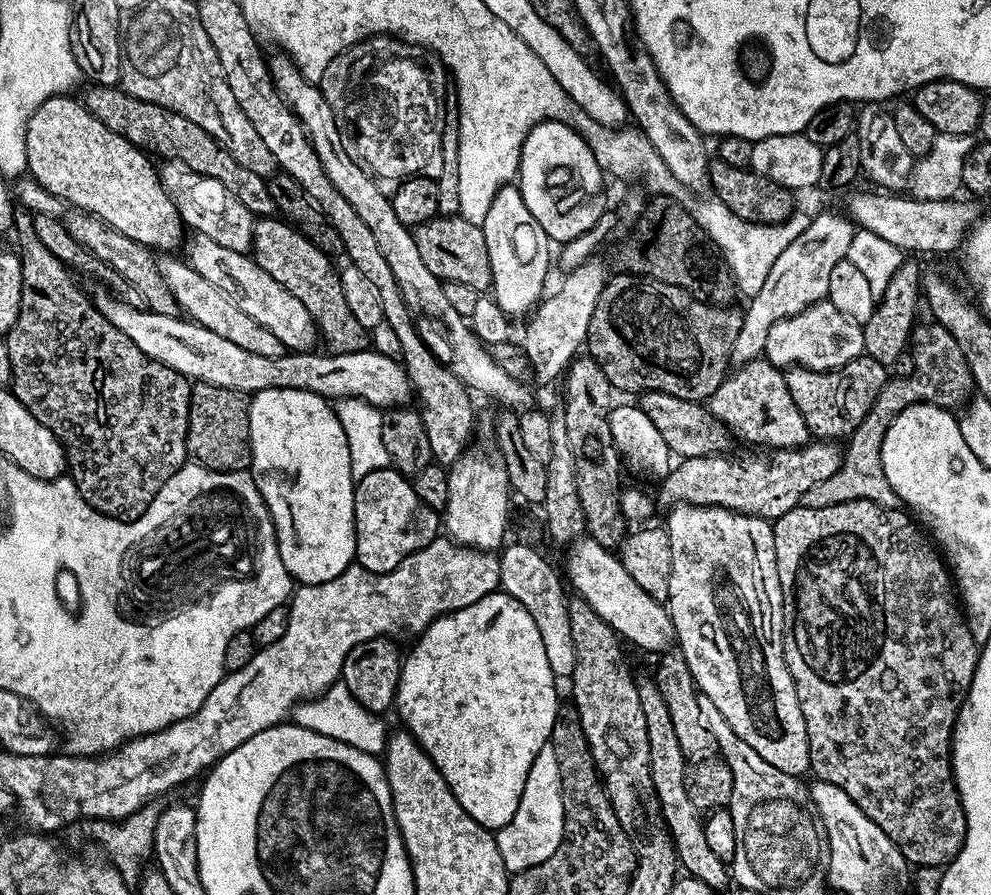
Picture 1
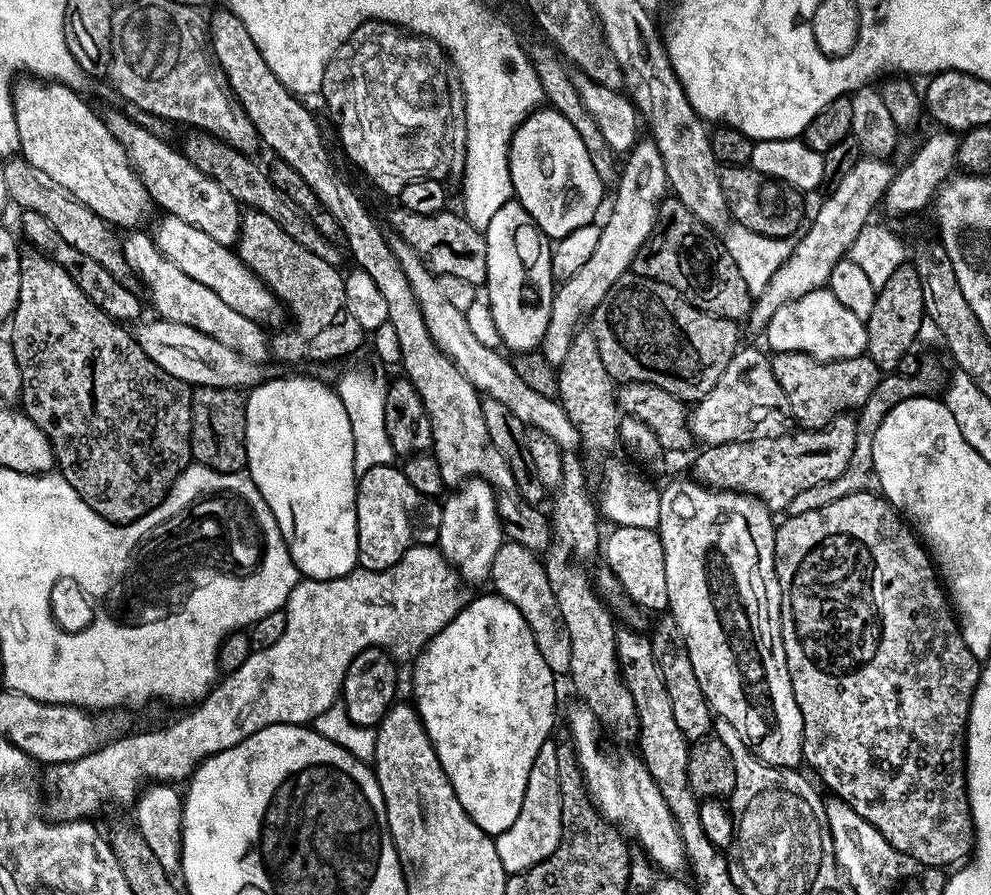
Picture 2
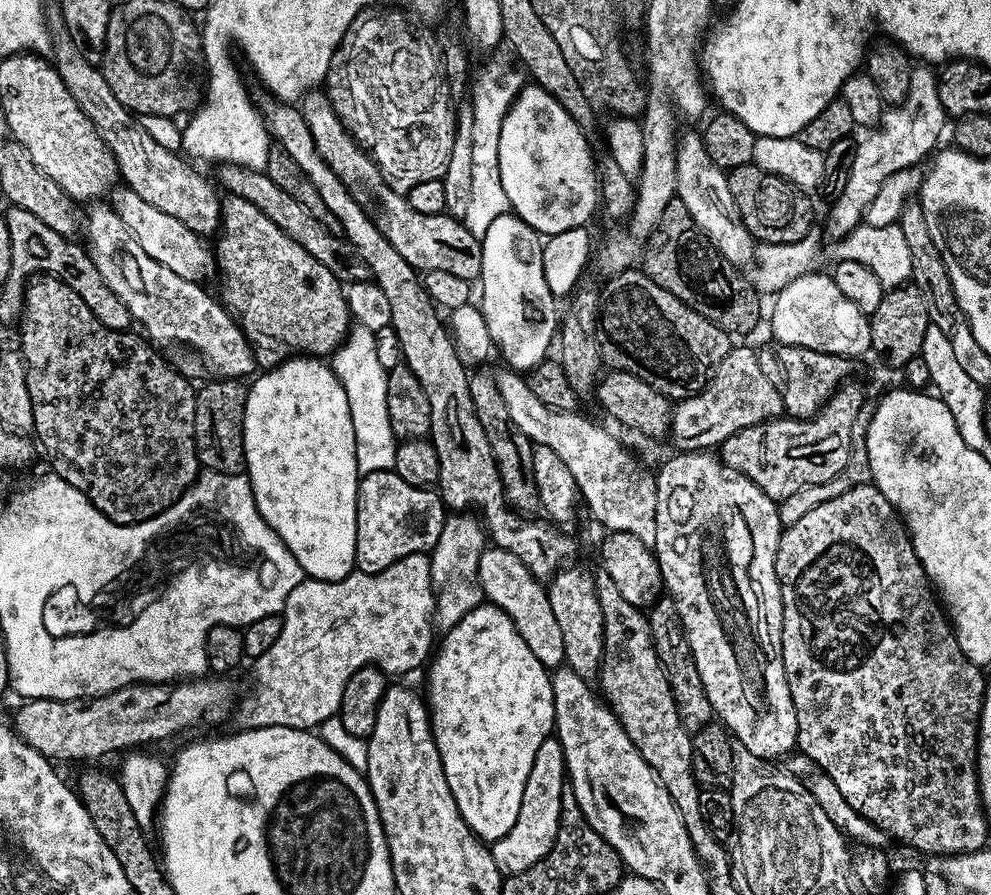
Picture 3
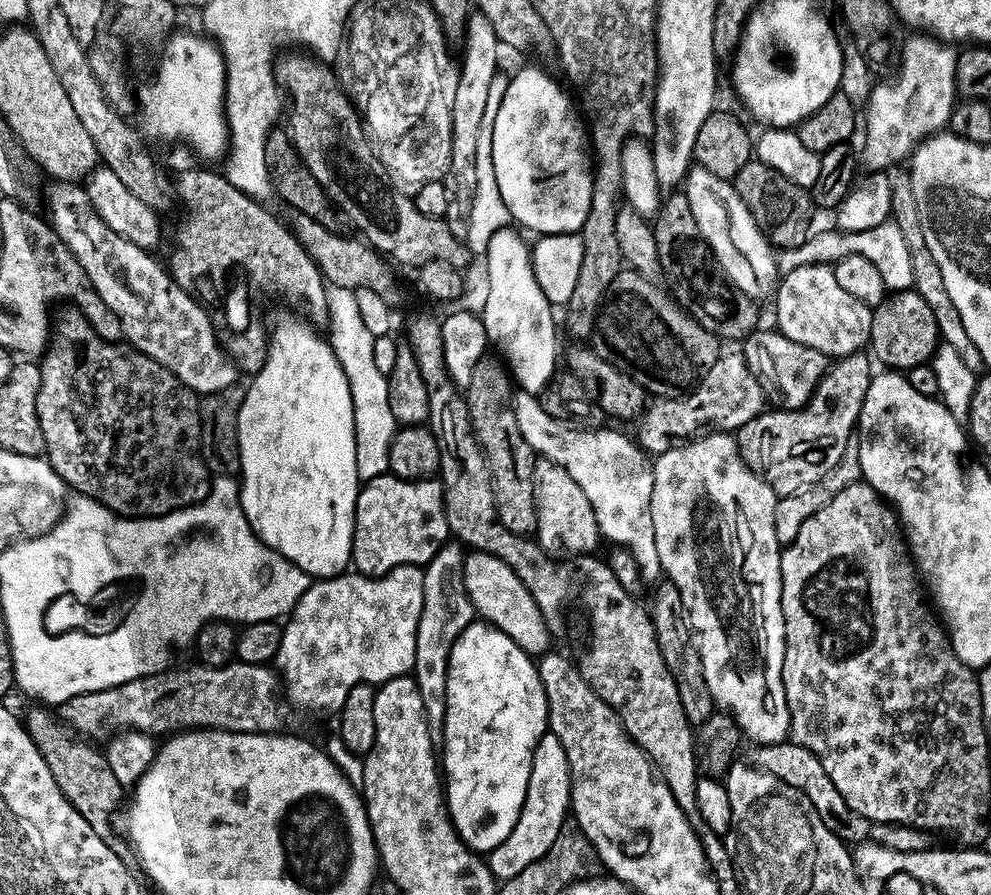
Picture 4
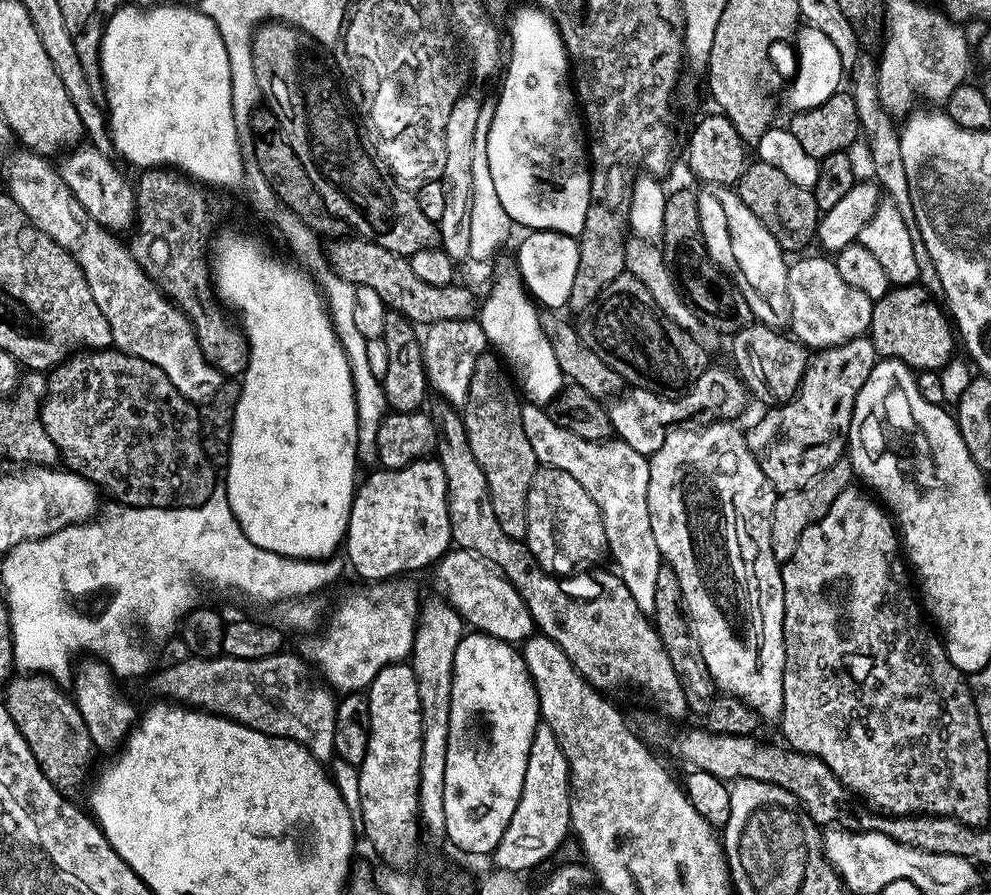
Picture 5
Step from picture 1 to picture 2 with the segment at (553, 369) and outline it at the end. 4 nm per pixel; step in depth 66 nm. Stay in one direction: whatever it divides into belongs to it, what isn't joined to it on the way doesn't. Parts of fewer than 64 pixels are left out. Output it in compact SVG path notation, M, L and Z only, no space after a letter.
M650 138L637 139L631 152L627 153L625 162L619 169L619 180L615 184L616 201L612 204L612 213L608 221L600 224L601 237L598 246L591 251L590 258L578 272L565 279L555 289L550 310L550 322L546 326L544 340L539 351L549 364L559 366L562 358L566 358L566 350L570 350L573 334L581 327L580 319L587 317L606 298L610 286L618 282L618 278L629 275L634 258L640 247L646 242L650 230L656 221L656 211L669 191L666 170L662 162L662 154L658 154L656 144Z

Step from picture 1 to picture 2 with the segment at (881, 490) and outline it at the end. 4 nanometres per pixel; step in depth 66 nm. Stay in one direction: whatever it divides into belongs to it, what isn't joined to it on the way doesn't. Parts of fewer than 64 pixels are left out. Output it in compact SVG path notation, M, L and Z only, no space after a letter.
M928 359L921 363L918 374L913 376L885 375L857 413L854 451L842 474L828 483L818 487L811 487L801 492L801 494L795 495L794 500L790 502L790 506L786 509L787 513L791 516L797 516L802 513L809 513L810 510L820 509L822 505L829 505L830 502L837 501L838 498L845 497L846 494L877 491L880 483L878 482L877 472L873 470L873 440L882 419L894 406L898 406L898 402L909 400L915 396L939 393L945 387L945 384L946 372L944 376L943 370L934 361Z

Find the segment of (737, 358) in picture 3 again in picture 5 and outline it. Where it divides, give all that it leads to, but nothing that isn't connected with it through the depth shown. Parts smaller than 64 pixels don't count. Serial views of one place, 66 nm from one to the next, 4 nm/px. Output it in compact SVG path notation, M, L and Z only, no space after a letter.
M710 366L692 383L691 388L679 393L677 396L651 392L645 388L632 388L615 397L615 399L607 405L607 409L608 417L612 423L613 433L615 433L619 439L623 440L625 444L629 444L634 450L638 450L638 454L650 458L656 453L658 446L662 446L662 442L668 437L668 433L671 429L695 421L692 420L695 416L708 416L704 418L711 418L716 422L735 421L737 419L735 416L747 406L748 402L750 403L749 390L745 387L744 381L741 380L735 371L729 370L729 372L727 372L724 368Z

